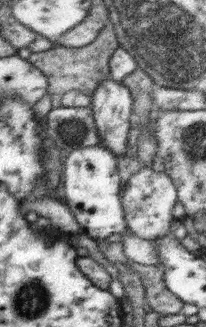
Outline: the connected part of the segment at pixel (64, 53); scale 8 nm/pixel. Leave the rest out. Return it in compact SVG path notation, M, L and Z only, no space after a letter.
M110 21L103 27L97 39L85 47L51 47L48 51L32 53L28 61L47 77L49 94L63 96L69 91L76 90L92 97L100 83L110 77L110 59L118 47L118 37Z

